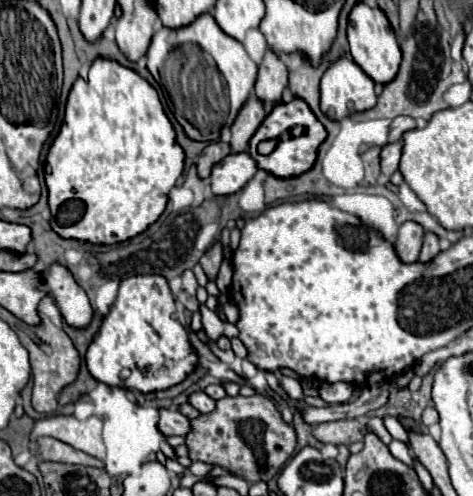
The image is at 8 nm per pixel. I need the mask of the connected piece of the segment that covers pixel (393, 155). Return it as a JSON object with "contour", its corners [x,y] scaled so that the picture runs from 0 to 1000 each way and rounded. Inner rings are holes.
{"contour":[[[833,286],[833,290],[816,290],[808,298],[808,310],[803,310],[803,335],[808,335],[808,347],[816,355],[829,355],[837,343],[841,343],[841,331],[846,331],[846,319],[850,319],[850,286]]]}

